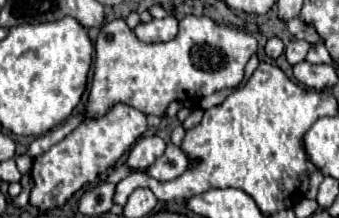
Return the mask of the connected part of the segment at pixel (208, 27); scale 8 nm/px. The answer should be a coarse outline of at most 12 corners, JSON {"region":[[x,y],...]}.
{"region":[[184,16],[174,40],[100,28],[82,118],[236,88],[256,38]]}

